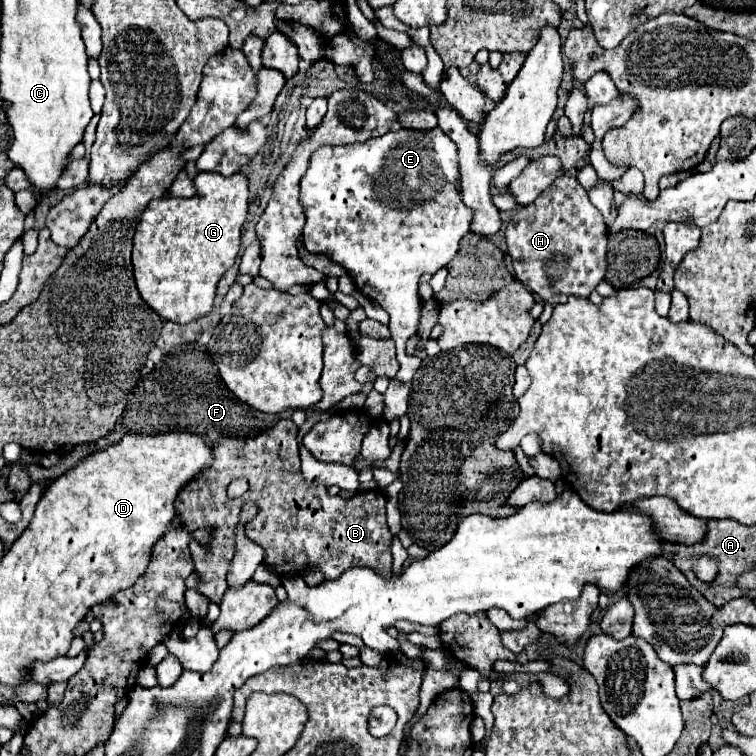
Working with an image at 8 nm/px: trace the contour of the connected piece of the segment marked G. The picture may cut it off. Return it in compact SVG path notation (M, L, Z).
M200 172L194 178L194 186L196 194L190 198L162 196L158 200L152 200L140 214L134 234L132 266L138 292L150 308L154 308L162 318L176 324L188 324L212 310L216 284L238 256L242 224L248 212L248 178L240 172L232 176Z

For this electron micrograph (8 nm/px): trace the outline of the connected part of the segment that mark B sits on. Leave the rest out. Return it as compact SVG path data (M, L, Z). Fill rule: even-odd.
M286 418L280 420L272 430L266 430L264 434L248 440L238 438L220 438L212 450L214 450L214 462L212 470L204 474L204 478L196 478L192 482L190 490L180 494L180 518L184 520L184 526L194 530L212 530L212 538L208 546L200 542L190 542L190 552L196 564L196 572L202 576L204 584L198 586L198 592L208 596L212 602L216 602L216 596L224 594L224 574L228 570L228 564L234 556L234 528L240 522L240 512L246 502L254 502L258 506L258 514L246 524L246 536L260 544L266 550L264 562L274 568L274 572L284 578L286 574L298 574L308 566L318 566L326 578L336 578L336 574L342 574L344 570L352 566L372 566L374 570L392 570L392 532L386 522L386 496L382 490L370 490L370 492L358 492L350 500L344 500L340 496L328 496L326 486L322 484L306 484L300 472L300 456L298 456L298 442L296 442L298 426ZM234 478L246 478L250 488L242 498L228 500L226 488Z

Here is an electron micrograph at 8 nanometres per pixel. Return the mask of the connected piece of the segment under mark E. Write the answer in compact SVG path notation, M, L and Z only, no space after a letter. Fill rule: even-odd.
M438 126L424 132L404 128L352 146L324 146L310 158L310 166L300 182L300 198L308 214L304 248L314 254L326 254L344 266L356 288L390 314L388 328L396 338L400 362L396 378L408 384L422 362L418 356L406 354L406 342L416 334L422 306L418 280L424 272L436 272L454 258L460 240L470 232L474 216L474 210L462 202L458 146Z

